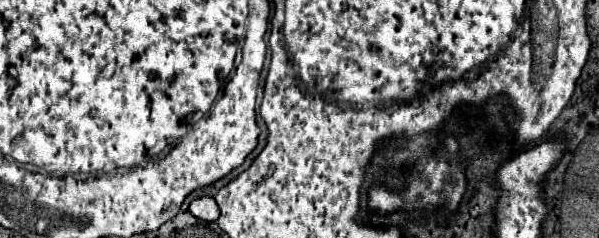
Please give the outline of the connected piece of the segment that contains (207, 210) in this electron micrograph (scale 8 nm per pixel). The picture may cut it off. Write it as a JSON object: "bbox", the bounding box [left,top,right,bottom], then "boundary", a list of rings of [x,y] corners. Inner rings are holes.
{"bbox":[190,195,220,221],"boundary":[[[204,195],[204,197],[192,199],[192,203],[190,203],[190,213],[192,213],[194,217],[204,219],[204,221],[216,221],[218,215],[220,215],[220,209],[218,209],[214,197]]]}

